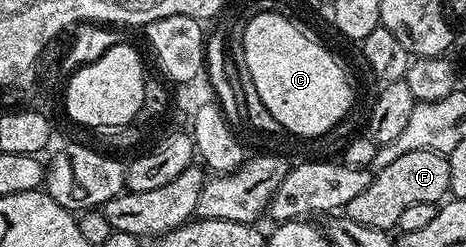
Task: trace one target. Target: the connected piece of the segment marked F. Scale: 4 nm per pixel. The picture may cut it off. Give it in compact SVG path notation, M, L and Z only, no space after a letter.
M413 151L404 153L404 157L396 157L396 161L392 161L392 165L377 168L376 177L371 178L368 189L364 189L364 193L360 193L360 197L348 201L344 213L349 219L360 225L390 231L397 228L404 209L425 203L438 205L449 195L449 158L440 151Z

